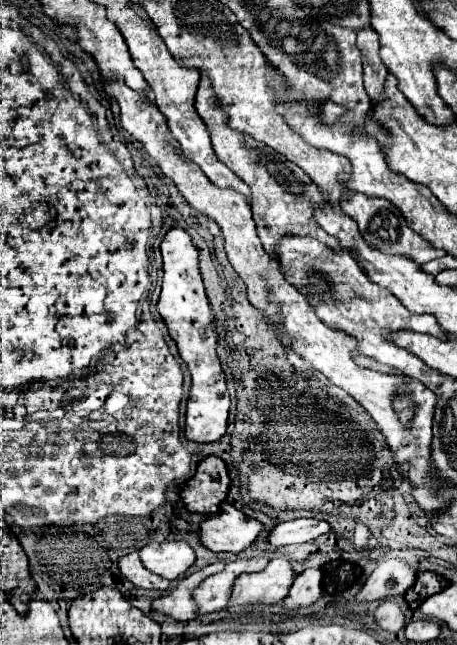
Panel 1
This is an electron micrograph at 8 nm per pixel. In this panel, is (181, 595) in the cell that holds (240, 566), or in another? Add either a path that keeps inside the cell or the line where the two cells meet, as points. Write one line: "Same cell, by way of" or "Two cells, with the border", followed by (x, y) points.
Two cells, with the border (199, 615), (193, 591), (207, 577), (222, 571), (226, 567), (226, 562)

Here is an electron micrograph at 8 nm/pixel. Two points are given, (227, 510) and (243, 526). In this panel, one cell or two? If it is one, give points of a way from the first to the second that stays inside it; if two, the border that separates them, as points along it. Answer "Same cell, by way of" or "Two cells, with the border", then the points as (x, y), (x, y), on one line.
Same cell, by way of (233, 513)

